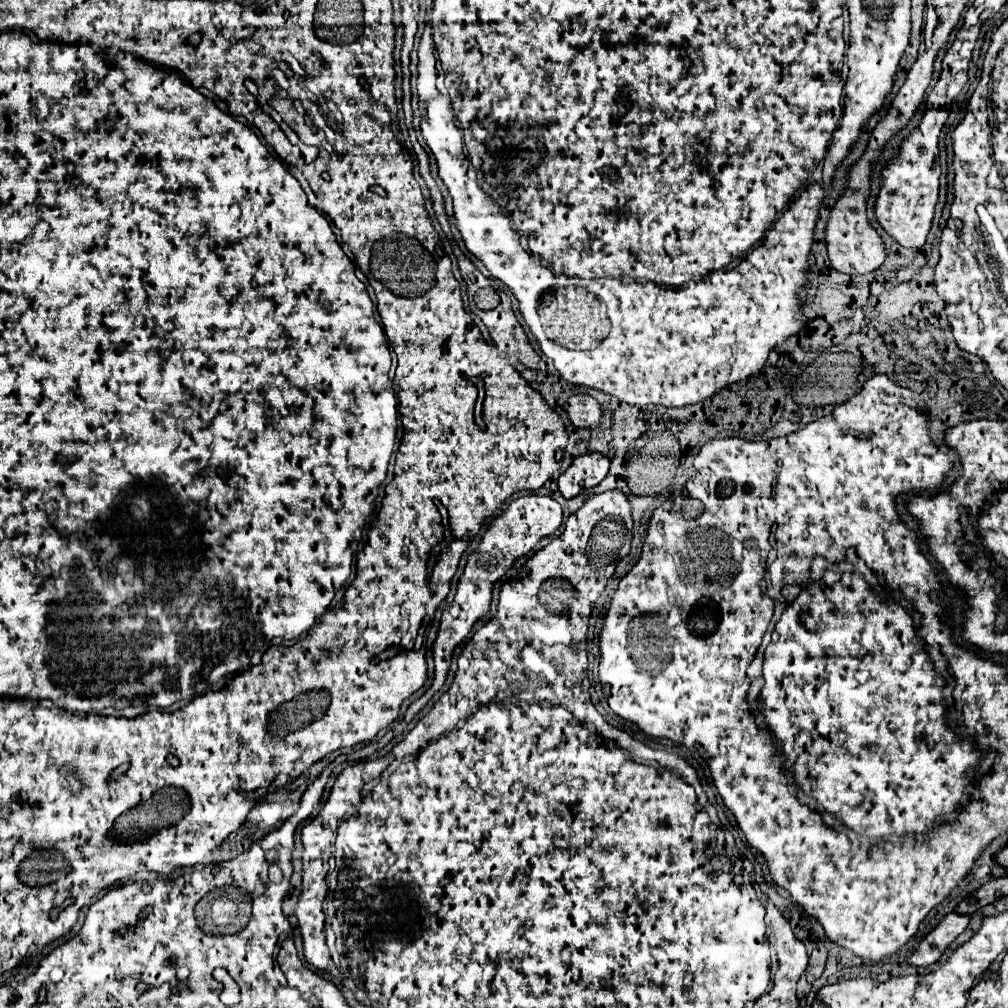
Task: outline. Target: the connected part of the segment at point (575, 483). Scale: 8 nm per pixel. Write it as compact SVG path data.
M583 454L573 460L565 474L559 476L559 492L565 498L575 498L583 490L595 488L609 472L609 460L599 454Z

